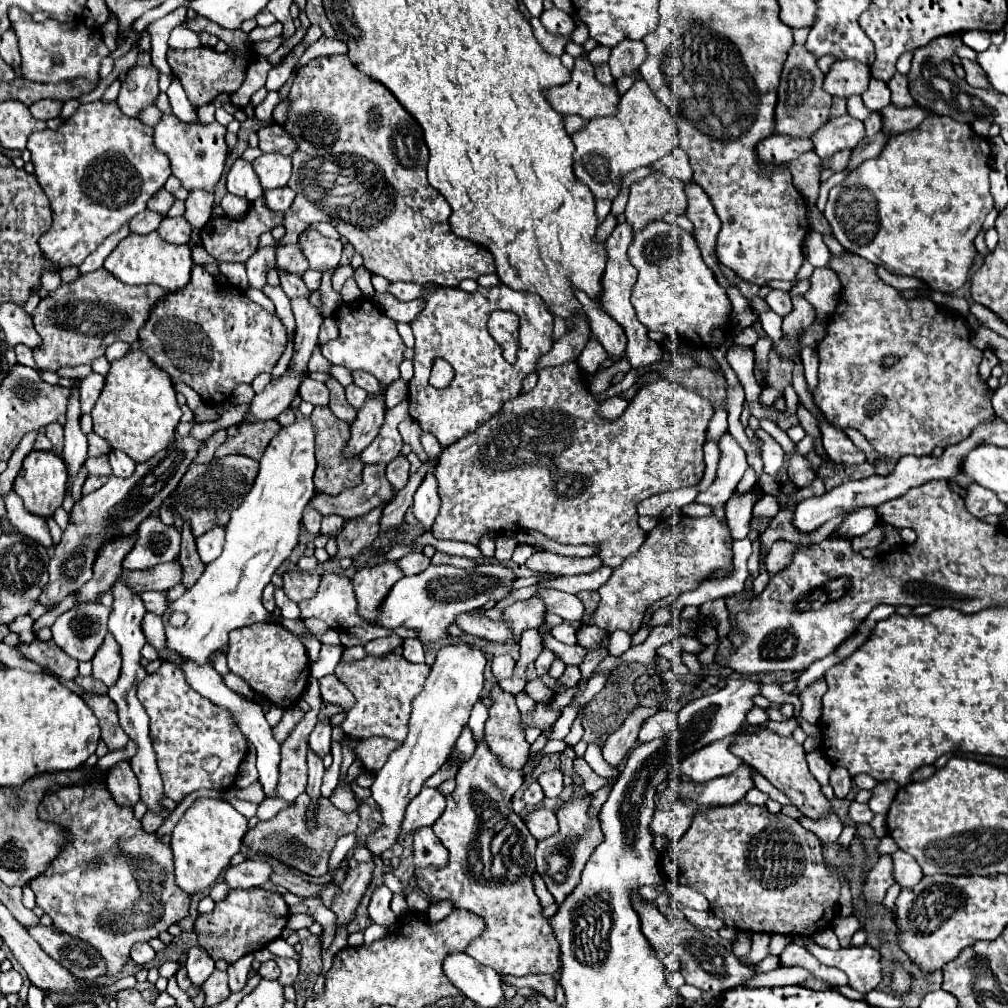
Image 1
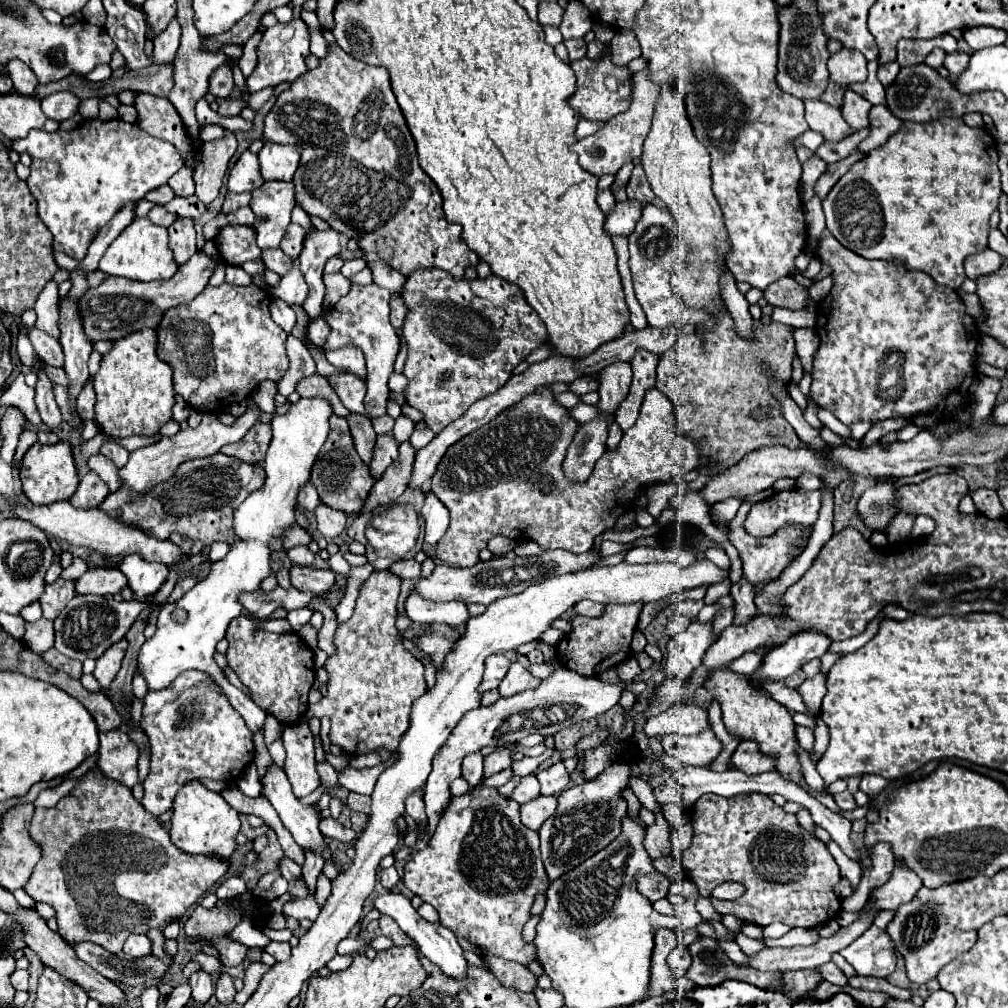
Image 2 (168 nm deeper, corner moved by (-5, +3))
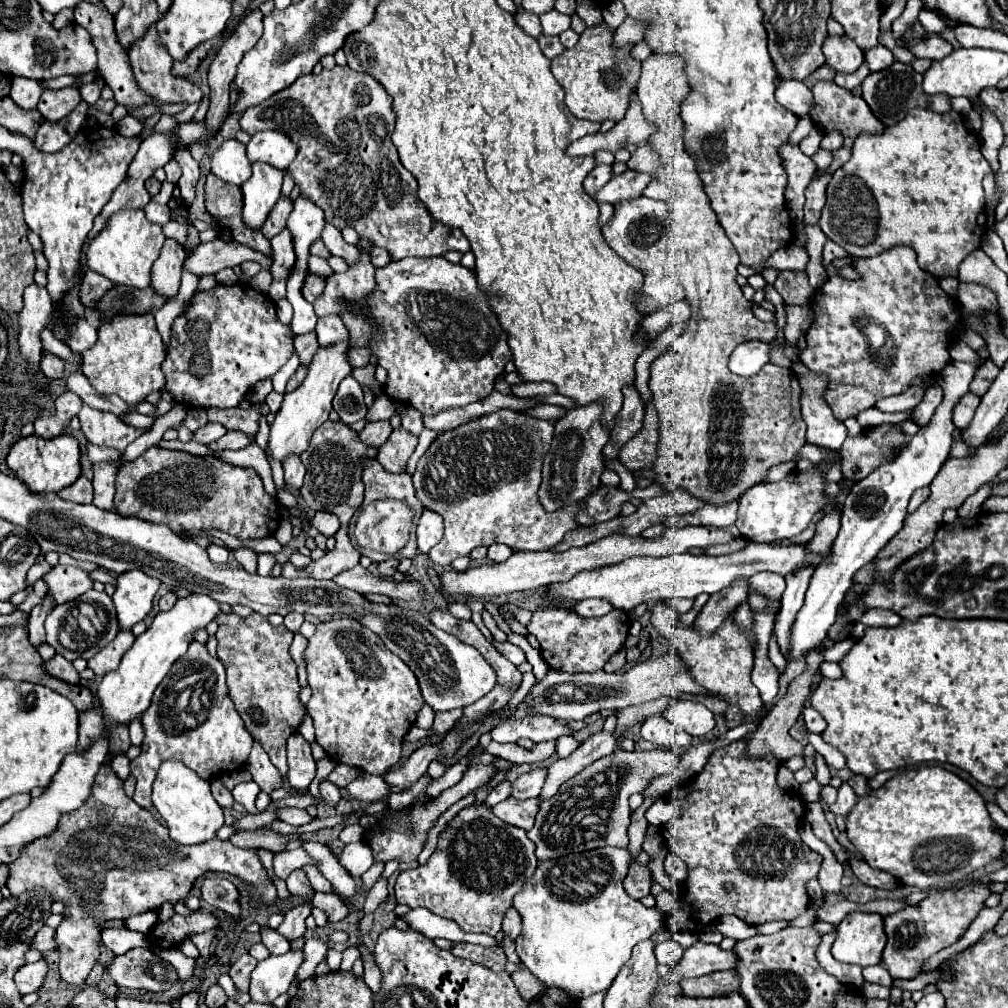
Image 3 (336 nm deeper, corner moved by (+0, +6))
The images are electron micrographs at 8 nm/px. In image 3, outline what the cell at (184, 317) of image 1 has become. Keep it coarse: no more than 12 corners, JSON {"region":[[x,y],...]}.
{"region":[[196,293],[170,331],[164,389],[236,407],[292,357],[270,295]]}

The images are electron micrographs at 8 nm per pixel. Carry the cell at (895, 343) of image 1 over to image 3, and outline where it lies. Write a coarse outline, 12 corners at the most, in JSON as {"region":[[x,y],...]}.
{"region":[[914,249],[832,275],[800,353],[838,421],[952,361]]}

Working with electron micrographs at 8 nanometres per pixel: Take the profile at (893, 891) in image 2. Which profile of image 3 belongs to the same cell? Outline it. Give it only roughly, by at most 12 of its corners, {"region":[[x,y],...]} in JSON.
{"region":[[836,927],[822,937],[818,963],[842,985],[860,987],[862,967],[832,957]]}

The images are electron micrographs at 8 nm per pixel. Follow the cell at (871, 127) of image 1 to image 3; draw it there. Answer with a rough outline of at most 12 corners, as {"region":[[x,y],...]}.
{"region":[[818,149],[812,161],[826,171],[832,161],[832,151]]}

